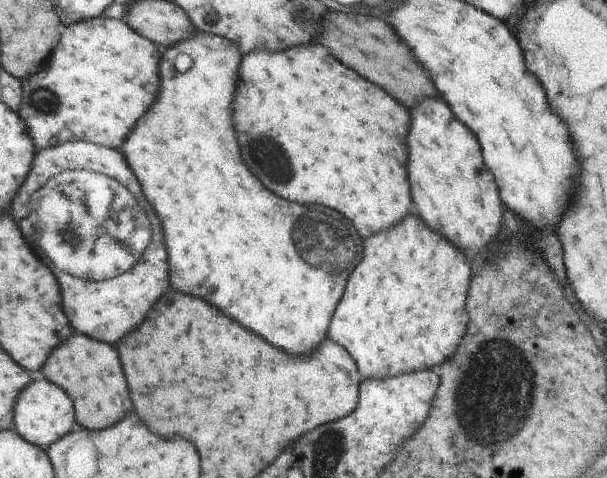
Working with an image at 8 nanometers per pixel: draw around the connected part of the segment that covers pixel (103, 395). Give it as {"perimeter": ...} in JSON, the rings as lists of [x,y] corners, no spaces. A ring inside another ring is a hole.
{"perimeter":[[[74,332],[48,356],[39,376],[61,387],[72,400],[75,421],[87,430],[106,429],[132,411],[126,377],[114,347]]]}

